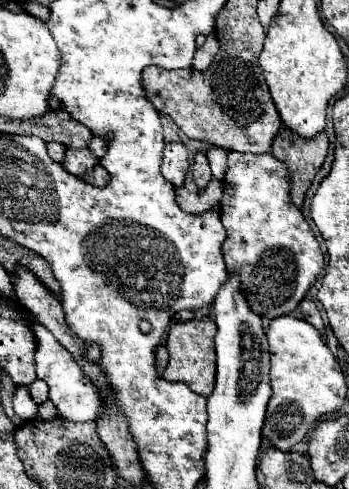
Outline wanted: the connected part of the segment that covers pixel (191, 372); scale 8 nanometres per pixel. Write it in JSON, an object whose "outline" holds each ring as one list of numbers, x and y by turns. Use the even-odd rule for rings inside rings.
{"outline":[[192,318,186,322,176,322,166,340,166,348,170,354,170,362,164,370,164,378,170,382,184,382,188,384,194,392,208,396,214,388,214,378,216,378,216,352,214,352,214,334,216,334,216,324,212,318]]}

